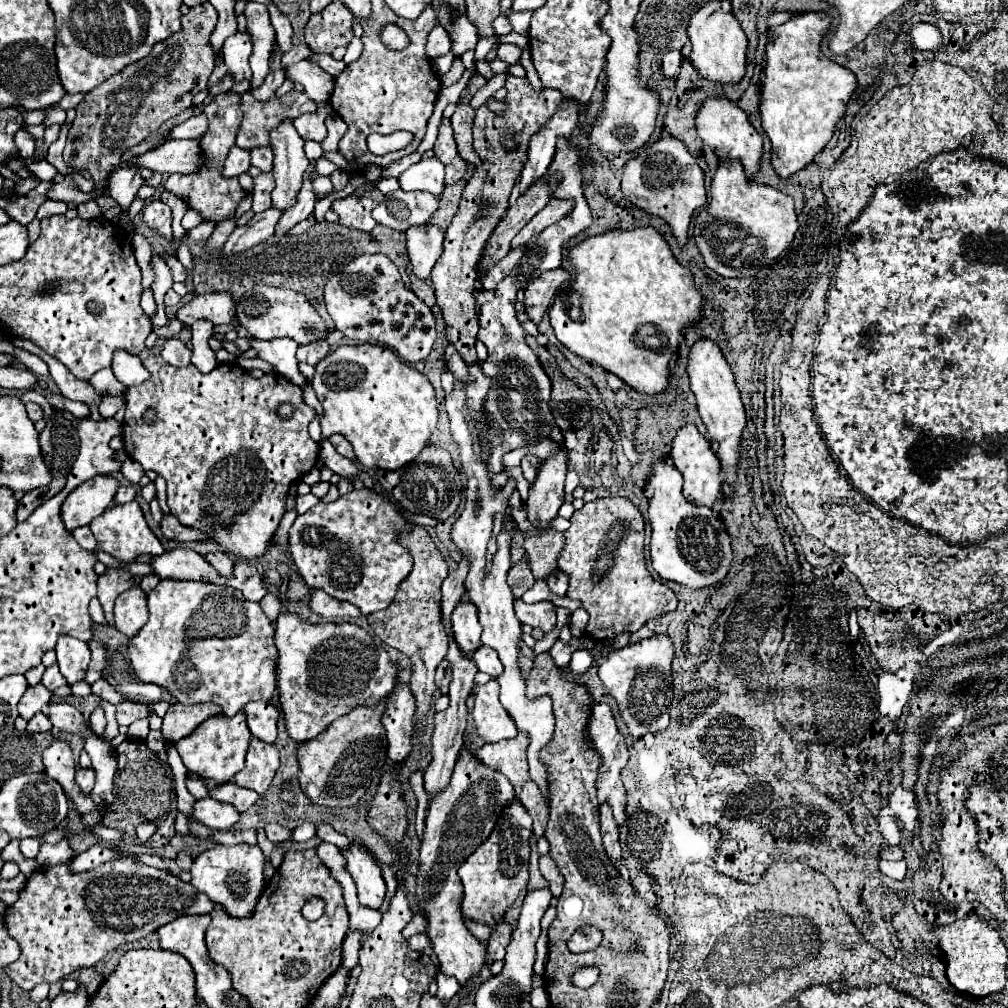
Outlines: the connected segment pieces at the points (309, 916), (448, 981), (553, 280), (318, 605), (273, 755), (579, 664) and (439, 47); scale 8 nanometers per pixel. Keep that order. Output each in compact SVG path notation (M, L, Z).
M312 896L310 900L304 902L304 906L302 906L302 914L304 914L306 920L318 920L318 918L324 914L324 900Z
M438 974L436 976L436 984L438 984L438 998L444 998L446 1002L456 996L456 992L460 990L460 984L456 982L456 978L448 978L446 974Z
M558 268L558 270L550 270L550 272L540 274L540 278L536 278L534 282L528 284L528 288L524 290L524 312L528 314L528 318L534 324L540 324L542 316L546 314L546 310L552 304L556 290L568 278L570 278L570 274L562 268Z
M310 588L310 608L316 614L320 614L322 618L330 620L330 622L332 620L344 620L348 616L358 616L358 610L356 608L352 608L346 602L334 600L324 590L316 590L316 588Z
M252 738L248 754L246 754L246 766L234 776L234 782L238 786L252 788L258 794L262 794L270 786L278 766L280 766L278 750L272 744Z
M576 650L572 654L568 670L574 678L578 678L578 676L584 676L590 670L590 666L592 666L592 654L588 650Z
M436 24L428 36L428 42L426 42L426 54L430 58L438 58L438 56L444 56L450 52L450 36L448 32Z

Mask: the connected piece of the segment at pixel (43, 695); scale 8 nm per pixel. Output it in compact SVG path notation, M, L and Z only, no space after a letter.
M44 684L30 686L24 692L24 696L20 698L20 702L18 702L18 714L24 720L30 720L36 712L42 712L44 706L50 704L50 700L52 700L52 694L50 694L50 690Z

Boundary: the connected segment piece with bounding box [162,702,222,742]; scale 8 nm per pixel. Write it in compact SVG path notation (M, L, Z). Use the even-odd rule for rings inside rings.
M180 702L172 704L164 716L162 734L168 742L178 742L188 736L196 726L200 726L208 716L220 714L222 710L216 704L190 704L184 706Z

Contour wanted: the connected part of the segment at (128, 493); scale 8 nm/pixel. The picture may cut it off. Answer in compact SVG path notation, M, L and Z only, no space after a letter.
M122 486L122 488L116 492L114 502L116 502L116 504L126 504L128 500L134 500L134 496L136 496L136 488L134 488L134 486Z

